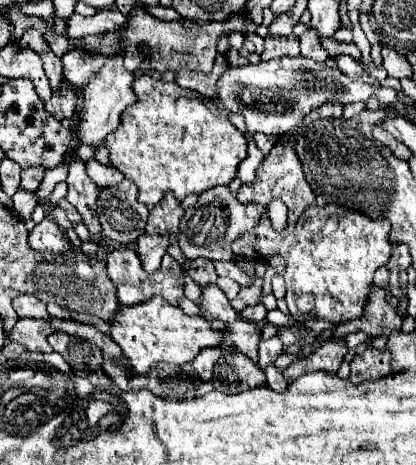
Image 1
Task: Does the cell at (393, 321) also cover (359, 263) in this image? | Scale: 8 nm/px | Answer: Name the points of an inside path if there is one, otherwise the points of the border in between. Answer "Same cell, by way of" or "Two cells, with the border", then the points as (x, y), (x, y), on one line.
Two cells, with the border (342, 323), (346, 321), (351, 321), (352, 319), (360, 318), (362, 316), (365, 300), (368, 298), (369, 288), (372, 284)

